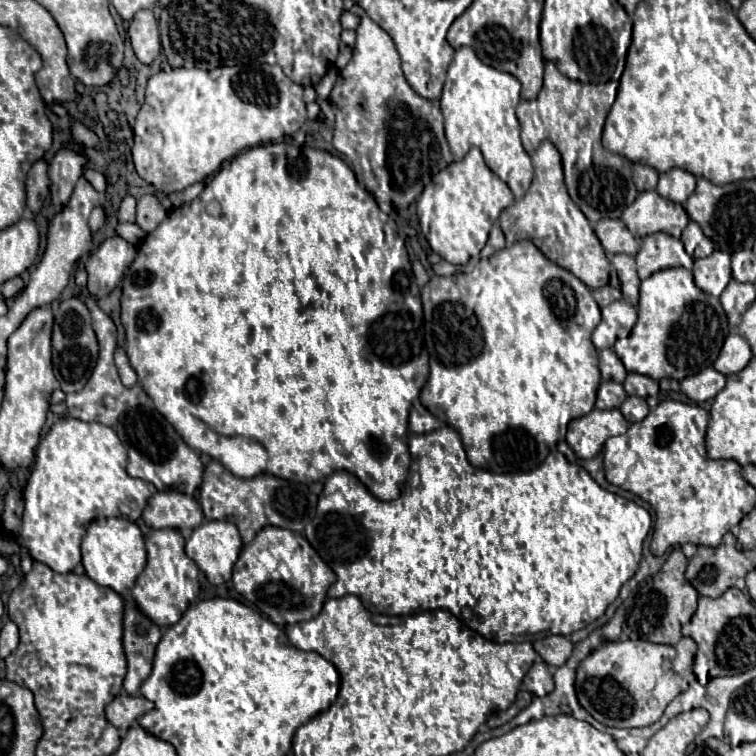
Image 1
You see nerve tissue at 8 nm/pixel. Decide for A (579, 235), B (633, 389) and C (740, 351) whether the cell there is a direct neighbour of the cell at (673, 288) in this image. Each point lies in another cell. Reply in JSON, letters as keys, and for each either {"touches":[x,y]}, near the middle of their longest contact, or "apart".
{"A":"apart","B":{"touches":[645,375]},"C":{"touches":[720,348]}}

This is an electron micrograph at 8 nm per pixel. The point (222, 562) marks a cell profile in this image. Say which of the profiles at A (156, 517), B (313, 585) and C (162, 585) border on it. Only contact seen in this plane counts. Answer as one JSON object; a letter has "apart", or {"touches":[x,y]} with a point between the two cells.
{"A":{"touches":[196,527]},"B":{"touches":[235,561]},"C":{"touches":[190,557]}}

